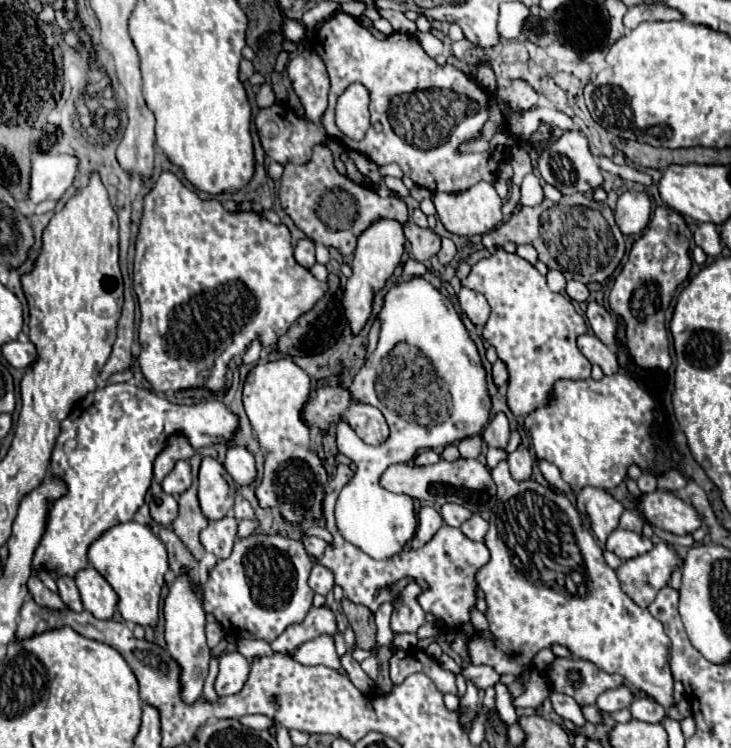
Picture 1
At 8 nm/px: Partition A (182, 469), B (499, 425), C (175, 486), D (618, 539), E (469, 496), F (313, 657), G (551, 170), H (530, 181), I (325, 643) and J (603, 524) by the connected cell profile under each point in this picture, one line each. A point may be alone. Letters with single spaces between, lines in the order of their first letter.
A C
B
D
E
F I
G
H
J

